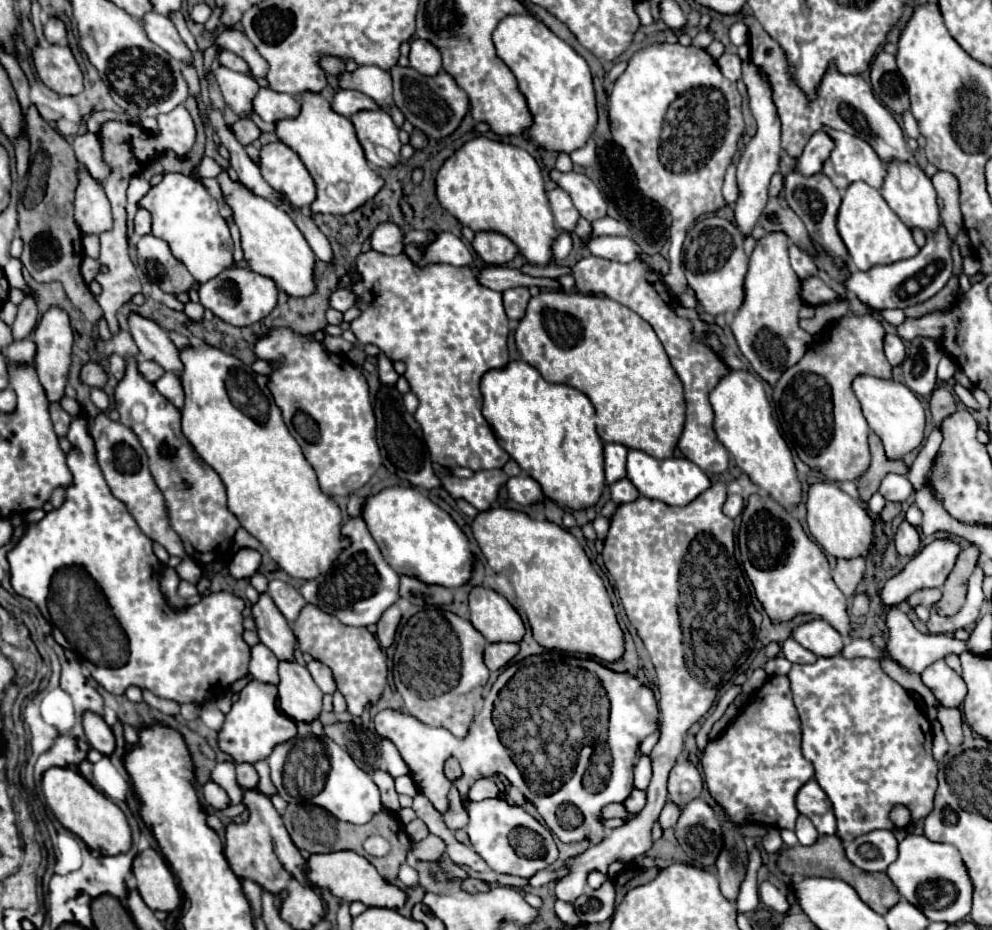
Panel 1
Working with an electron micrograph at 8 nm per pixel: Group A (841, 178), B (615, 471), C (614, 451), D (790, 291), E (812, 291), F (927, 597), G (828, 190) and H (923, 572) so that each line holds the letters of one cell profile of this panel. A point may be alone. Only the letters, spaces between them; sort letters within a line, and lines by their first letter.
A
B C
D
E
F
G
H

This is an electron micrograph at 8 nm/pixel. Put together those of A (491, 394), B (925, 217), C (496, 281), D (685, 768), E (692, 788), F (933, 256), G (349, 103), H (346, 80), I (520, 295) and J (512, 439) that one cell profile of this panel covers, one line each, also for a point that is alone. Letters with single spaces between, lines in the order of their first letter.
A J
B
C
D E
F
G
H
I

